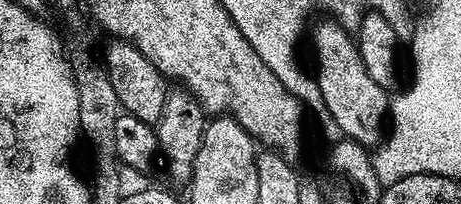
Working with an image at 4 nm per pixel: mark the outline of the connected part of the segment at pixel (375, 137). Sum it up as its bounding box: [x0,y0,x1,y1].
[313,20,389,148]

